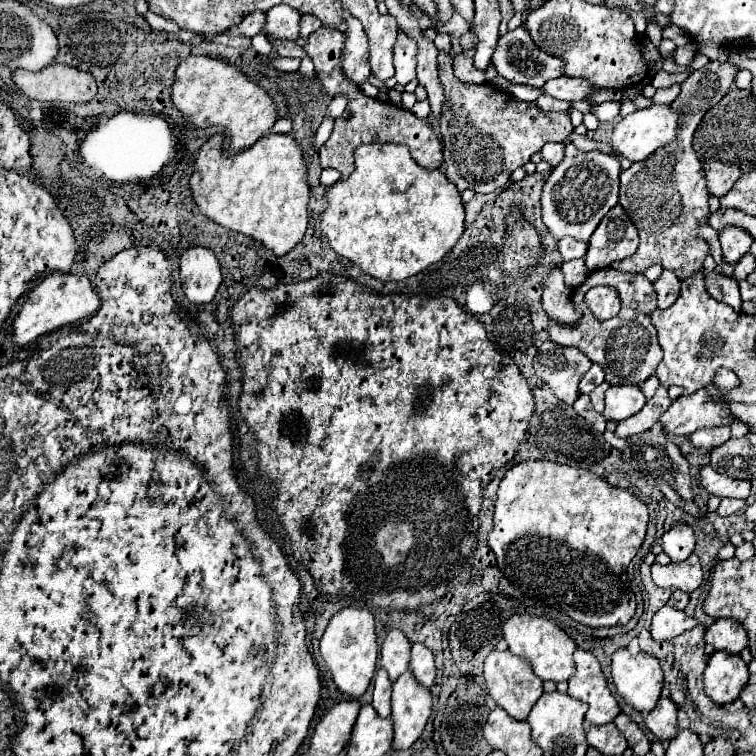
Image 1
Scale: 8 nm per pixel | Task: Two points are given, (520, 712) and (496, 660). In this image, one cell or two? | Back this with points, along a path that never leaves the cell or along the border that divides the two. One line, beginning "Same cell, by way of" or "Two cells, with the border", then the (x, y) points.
Same cell, by way of (504, 685)

